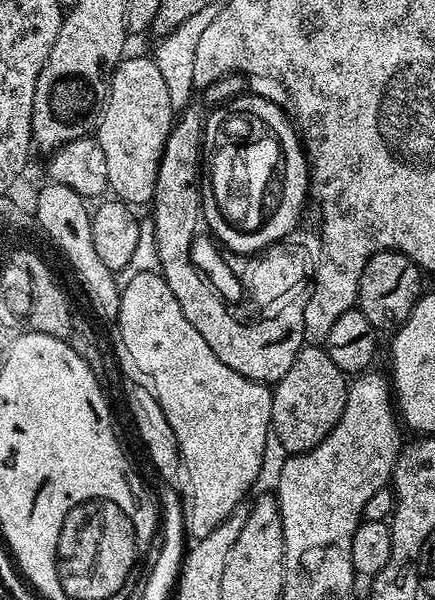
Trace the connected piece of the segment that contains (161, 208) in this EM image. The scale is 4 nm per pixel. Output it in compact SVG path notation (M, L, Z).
M190 105L176 116L155 181L151 222L159 249L159 274L165 278L167 285L171 285L171 293L175 293L175 301L179 301L179 309L183 309L187 321L195 325L203 341L211 345L211 353L215 353L223 365L256 383L276 385L283 373L291 369L302 347L306 346L303 313L309 296L294 294L286 302L280 317L270 314L267 319L240 323L225 308L216 285L207 276L201 275L200 269L193 264L193 238L197 235L197 222L200 224L203 219L203 115L195 107Z

